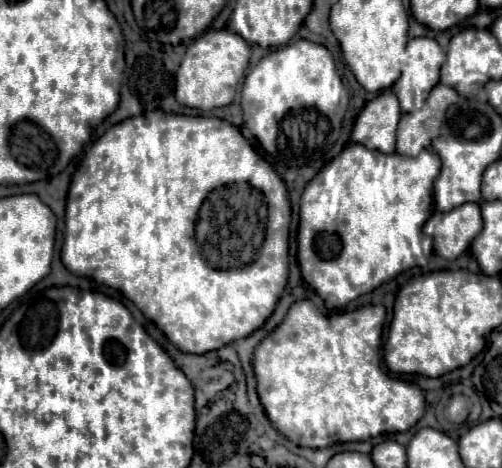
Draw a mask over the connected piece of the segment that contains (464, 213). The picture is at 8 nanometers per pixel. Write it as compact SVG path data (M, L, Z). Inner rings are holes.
M465 202L449 212L435 212L423 226L423 232L433 238L433 250L447 260L463 254L483 228L479 210L479 204Z

